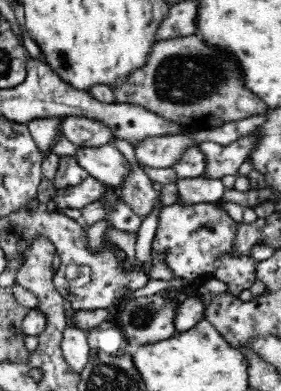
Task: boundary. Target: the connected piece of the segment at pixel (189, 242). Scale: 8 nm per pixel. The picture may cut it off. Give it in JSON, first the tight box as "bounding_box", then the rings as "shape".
{"bounding_box":[151,201,257,296],"shape":[[[176,201],[161,208],[151,251],[165,256],[167,265],[173,271],[173,278],[185,278],[189,282],[216,278],[227,284],[227,291],[231,295],[239,296],[241,291],[249,289],[257,279],[257,261],[251,256],[236,256],[230,252],[236,232],[236,222],[219,203],[201,202],[185,206]]]}

